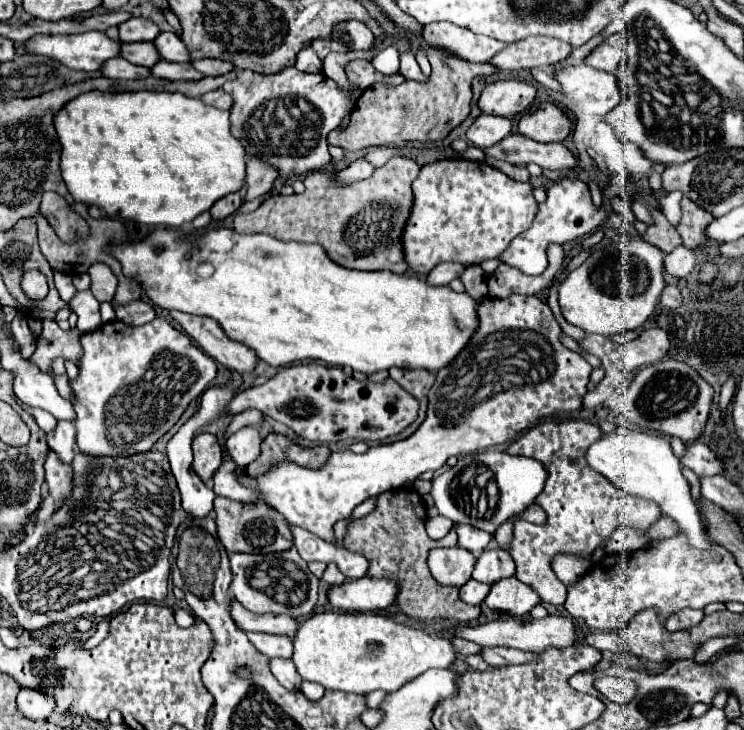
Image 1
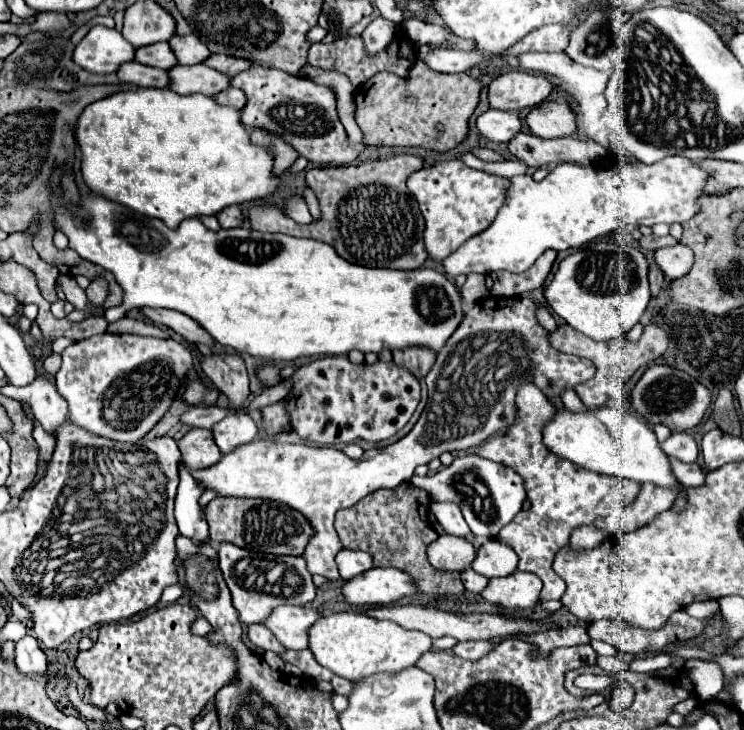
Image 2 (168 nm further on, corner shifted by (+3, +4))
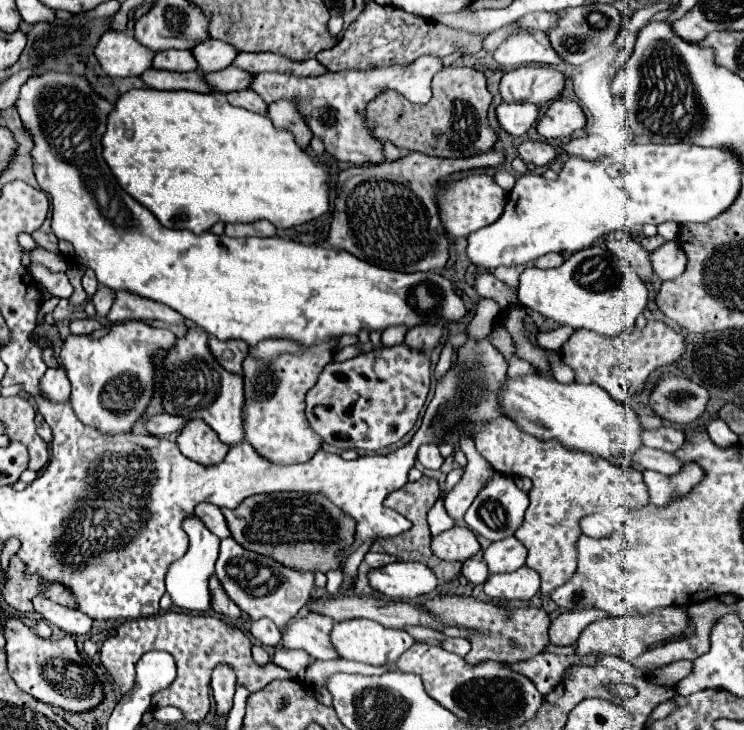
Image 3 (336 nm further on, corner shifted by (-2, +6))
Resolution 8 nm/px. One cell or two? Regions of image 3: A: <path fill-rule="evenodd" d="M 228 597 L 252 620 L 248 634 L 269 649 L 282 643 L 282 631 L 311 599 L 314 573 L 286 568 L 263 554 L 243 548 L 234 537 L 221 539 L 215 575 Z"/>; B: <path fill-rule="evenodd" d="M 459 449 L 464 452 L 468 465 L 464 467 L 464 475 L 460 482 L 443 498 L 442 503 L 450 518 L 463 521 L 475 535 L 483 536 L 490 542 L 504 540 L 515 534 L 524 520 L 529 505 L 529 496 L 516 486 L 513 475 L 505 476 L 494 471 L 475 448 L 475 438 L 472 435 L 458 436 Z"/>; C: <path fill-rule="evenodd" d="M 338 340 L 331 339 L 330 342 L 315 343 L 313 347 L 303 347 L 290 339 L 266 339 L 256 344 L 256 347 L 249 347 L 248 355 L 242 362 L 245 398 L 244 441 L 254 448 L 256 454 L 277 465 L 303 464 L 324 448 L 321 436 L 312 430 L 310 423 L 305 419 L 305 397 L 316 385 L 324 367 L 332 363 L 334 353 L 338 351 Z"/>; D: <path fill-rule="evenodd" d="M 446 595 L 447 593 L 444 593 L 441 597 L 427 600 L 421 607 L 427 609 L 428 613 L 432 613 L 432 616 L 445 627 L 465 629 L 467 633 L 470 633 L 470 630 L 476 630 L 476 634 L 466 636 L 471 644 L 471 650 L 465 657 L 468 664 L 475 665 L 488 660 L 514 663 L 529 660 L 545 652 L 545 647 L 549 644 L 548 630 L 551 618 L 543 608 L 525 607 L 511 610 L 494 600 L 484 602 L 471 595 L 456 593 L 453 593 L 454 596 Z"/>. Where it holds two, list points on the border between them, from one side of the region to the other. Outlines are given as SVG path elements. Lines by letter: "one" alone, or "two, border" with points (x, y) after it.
A: two, border (252, 621), (260, 617), (267, 617), (281, 631)
B: two, border (496, 474), (475, 496), (463, 514), (463, 520)
C: one
D: one

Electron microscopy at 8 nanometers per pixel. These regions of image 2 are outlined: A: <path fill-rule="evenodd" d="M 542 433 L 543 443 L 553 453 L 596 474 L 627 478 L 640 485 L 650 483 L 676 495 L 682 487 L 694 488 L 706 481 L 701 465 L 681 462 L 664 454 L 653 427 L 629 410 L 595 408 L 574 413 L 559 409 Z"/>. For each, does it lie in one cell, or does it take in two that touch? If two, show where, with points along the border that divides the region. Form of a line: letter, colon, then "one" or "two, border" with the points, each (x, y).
A: two, border (670, 457), (670, 468), (682, 486)

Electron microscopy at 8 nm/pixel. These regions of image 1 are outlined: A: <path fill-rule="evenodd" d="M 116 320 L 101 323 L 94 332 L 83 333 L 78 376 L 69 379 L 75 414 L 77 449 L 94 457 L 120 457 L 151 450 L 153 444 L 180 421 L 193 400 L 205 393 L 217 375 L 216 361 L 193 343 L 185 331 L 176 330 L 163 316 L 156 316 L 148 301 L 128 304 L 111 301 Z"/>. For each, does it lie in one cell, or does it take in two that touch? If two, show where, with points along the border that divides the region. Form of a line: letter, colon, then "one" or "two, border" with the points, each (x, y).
A: two, border (157, 317), (138, 325), (129, 325), (116, 319)

